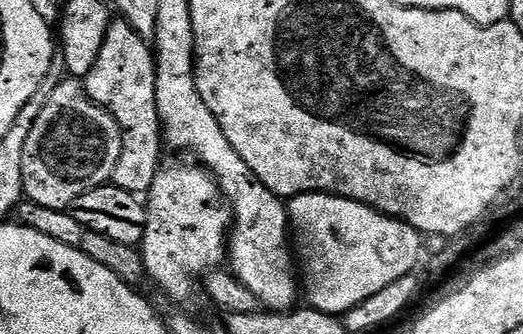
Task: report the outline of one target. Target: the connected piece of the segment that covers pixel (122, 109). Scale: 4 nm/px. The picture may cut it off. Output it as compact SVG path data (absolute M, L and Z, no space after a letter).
M113 20L107 28L107 40L103 40L103 48L99 48L99 60L95 60L91 72L87 72L83 80L89 100L103 107L121 129L123 148L119 164L115 164L112 185L138 196L148 195L163 165L163 131L155 96L156 75L154 47L138 36L131 24L124 20Z

